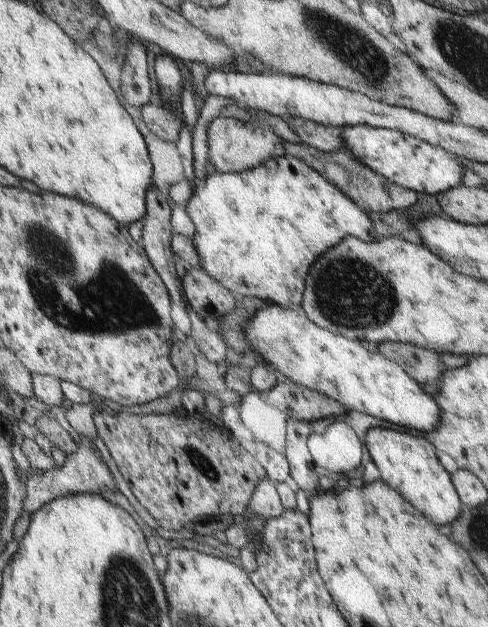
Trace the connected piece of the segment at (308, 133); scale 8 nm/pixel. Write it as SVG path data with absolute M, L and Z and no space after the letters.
M288 117L284 119L288 127L299 137L302 144L321 152L333 152L344 145L340 128L321 126L302 118Z

